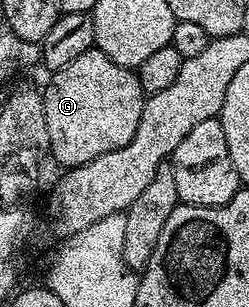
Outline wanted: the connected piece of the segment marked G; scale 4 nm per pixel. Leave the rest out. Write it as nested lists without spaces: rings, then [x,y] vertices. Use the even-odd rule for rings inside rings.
[[[92,49],[81,53],[69,65],[50,76],[47,88],[42,88],[45,122],[49,131],[50,158],[64,163],[64,168],[80,167],[101,153],[113,153],[133,141],[137,133],[137,121],[141,121],[144,94],[139,84],[139,76],[132,68],[117,65],[105,52]]]

